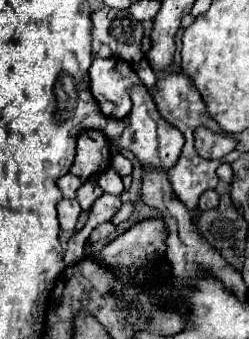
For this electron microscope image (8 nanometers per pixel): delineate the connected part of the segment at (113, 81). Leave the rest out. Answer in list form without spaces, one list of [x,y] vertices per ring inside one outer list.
[[[94,59],[90,67],[90,91],[106,117],[124,119],[128,115],[132,107],[128,87],[136,77],[136,71],[124,59]]]

